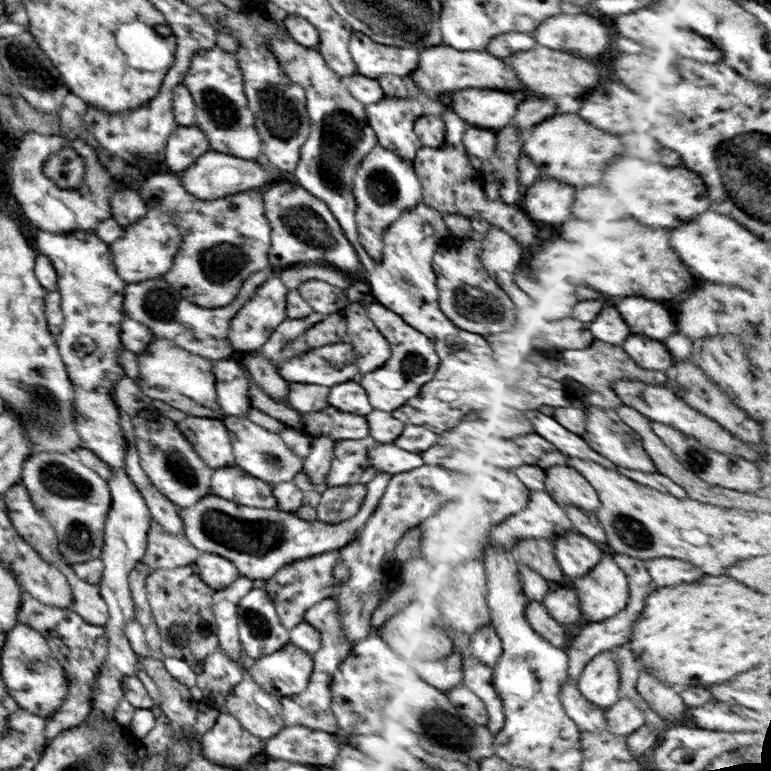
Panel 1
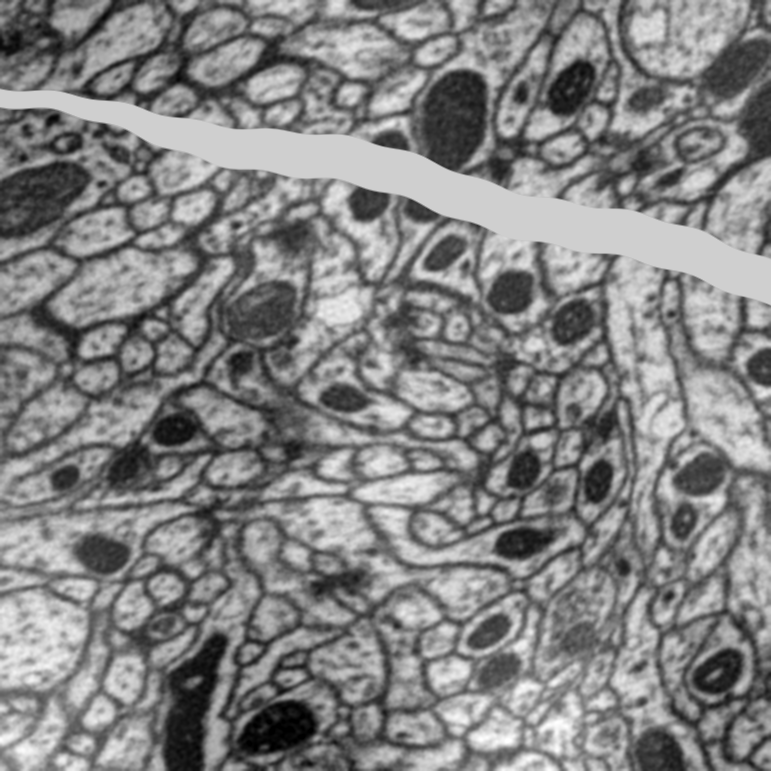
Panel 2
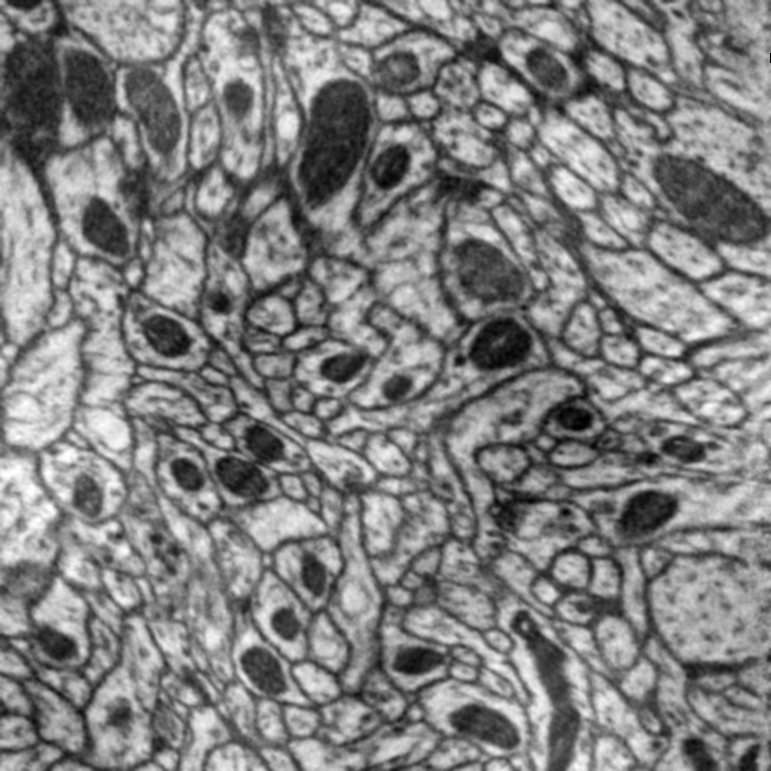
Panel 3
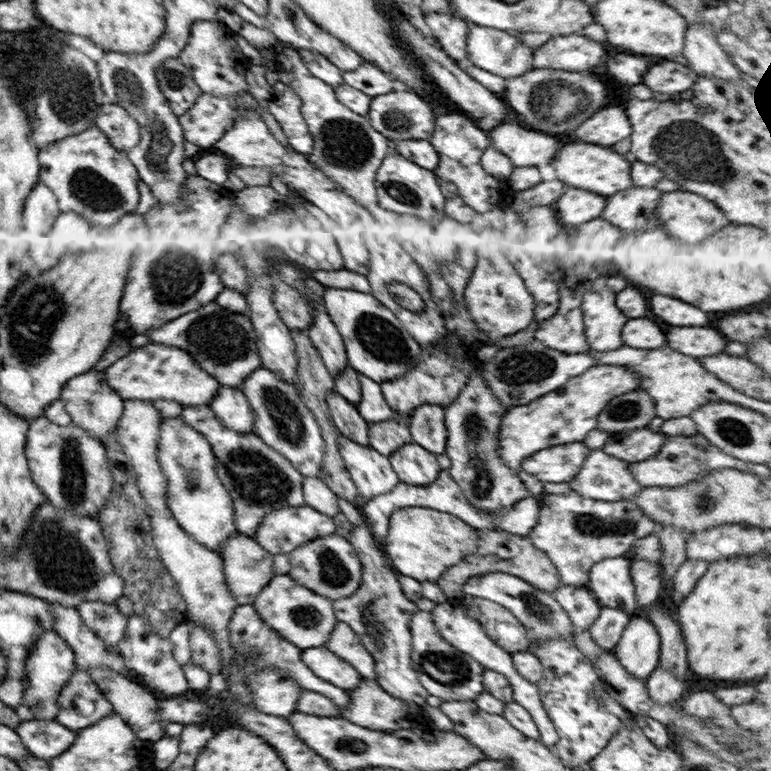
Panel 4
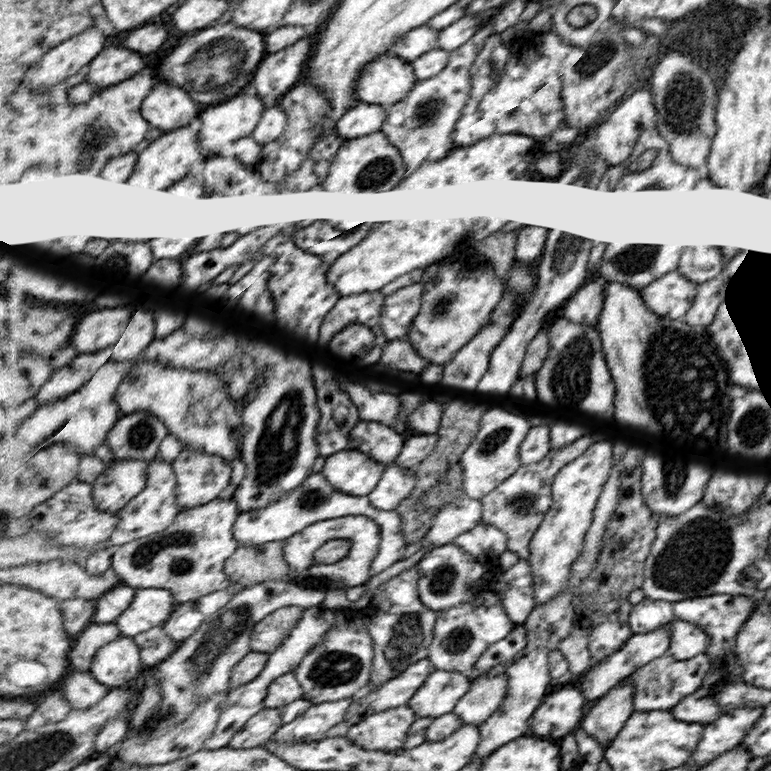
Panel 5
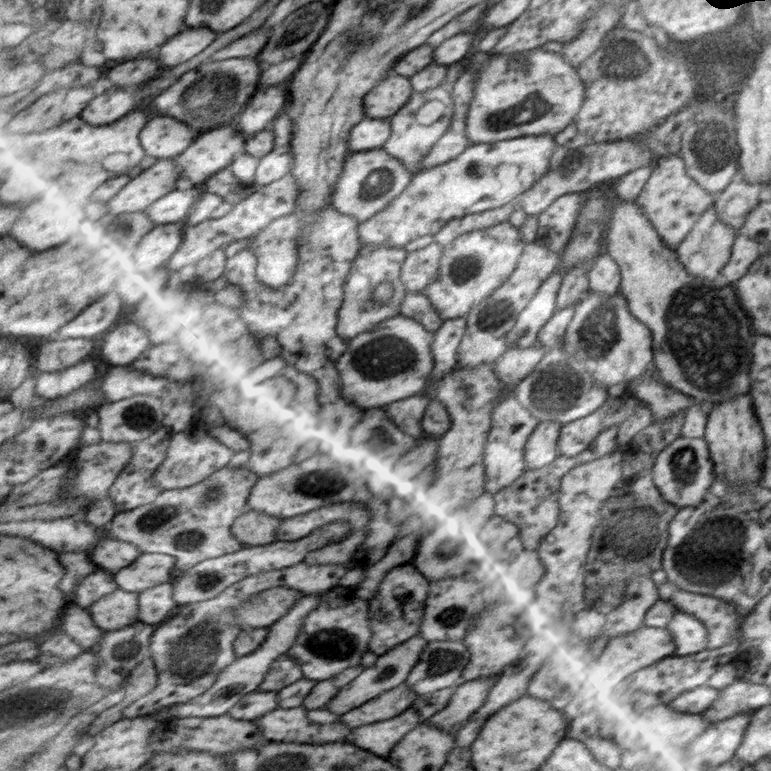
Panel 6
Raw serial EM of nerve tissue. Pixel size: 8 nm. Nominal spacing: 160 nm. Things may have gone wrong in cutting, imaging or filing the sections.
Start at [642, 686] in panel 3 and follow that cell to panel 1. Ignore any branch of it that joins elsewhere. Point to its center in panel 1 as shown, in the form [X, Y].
[622, 718]

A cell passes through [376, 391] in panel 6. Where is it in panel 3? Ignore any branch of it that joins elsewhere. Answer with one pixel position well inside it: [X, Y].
[330, 369]

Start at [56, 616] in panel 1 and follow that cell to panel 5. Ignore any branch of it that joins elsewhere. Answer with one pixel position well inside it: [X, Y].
[661, 684]

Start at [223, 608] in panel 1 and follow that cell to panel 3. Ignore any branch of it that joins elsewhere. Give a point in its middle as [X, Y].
[262, 671]

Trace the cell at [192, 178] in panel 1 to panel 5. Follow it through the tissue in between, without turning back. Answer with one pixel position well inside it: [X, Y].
[530, 241]

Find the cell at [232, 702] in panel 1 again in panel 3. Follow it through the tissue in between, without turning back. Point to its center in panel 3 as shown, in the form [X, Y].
[299, 722]

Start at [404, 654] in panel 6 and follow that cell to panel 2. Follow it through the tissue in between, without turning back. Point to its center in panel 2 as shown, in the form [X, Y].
[438, 642]

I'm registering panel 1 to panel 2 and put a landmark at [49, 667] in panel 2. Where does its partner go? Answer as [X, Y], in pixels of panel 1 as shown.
[684, 649]

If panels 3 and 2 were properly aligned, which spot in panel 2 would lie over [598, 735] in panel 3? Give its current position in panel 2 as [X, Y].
[140, 750]

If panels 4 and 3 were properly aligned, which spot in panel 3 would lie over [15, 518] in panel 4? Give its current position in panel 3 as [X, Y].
[36, 507]

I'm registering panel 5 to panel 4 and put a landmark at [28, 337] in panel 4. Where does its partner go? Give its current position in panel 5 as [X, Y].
[700, 418]

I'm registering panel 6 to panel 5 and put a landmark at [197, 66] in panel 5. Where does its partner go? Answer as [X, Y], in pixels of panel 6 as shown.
[194, 93]

